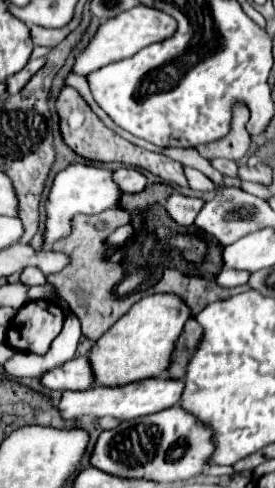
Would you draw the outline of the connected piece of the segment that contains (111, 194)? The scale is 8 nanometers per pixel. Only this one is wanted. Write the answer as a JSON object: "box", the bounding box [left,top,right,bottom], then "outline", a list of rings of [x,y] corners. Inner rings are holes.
{"box":[46,164,122,248],"outline":[[[72,164],[68,168],[64,168],[62,172],[56,174],[54,184],[50,188],[50,196],[46,200],[46,212],[48,212],[48,220],[46,220],[46,248],[50,248],[52,242],[56,242],[58,238],[64,238],[70,232],[70,218],[74,214],[100,214],[108,208],[118,208],[120,206],[120,198],[122,198],[122,190],[120,186],[114,182],[114,172],[108,168],[96,168],[96,166],[88,166],[88,164]]]}

